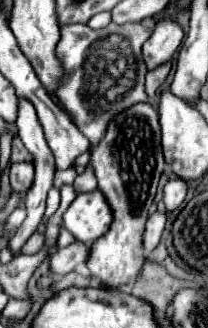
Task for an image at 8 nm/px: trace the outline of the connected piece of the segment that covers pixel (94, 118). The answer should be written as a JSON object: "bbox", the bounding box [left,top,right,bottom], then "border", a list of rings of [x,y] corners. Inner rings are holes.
{"bbox":[54,18,154,146],"border":[[[144,18],[142,22],[122,26],[112,22],[102,30],[92,30],[86,24],[62,26],[62,40],[56,46],[56,58],[64,68],[66,78],[60,90],[54,90],[54,96],[58,98],[58,106],[68,114],[72,124],[90,140],[92,146],[102,140],[110,118],[138,102],[148,102],[148,94],[144,90],[144,76],[148,68],[142,58],[142,44],[150,38],[154,28],[154,18]],[[110,34],[122,34],[126,40],[114,48],[108,42]]]}

